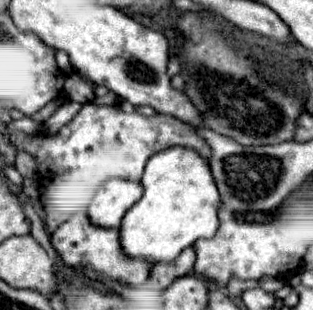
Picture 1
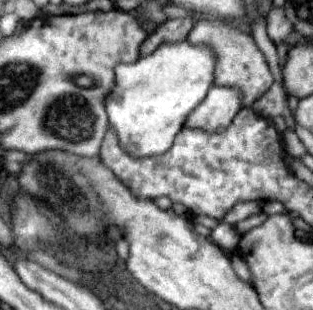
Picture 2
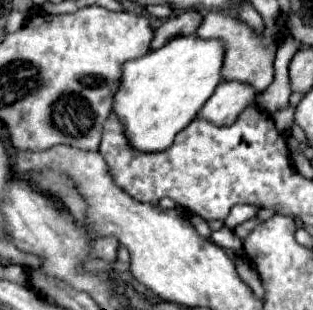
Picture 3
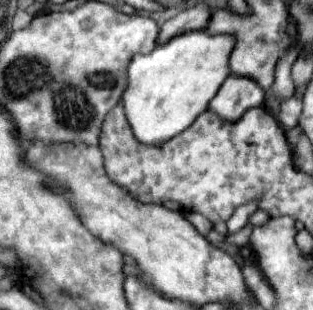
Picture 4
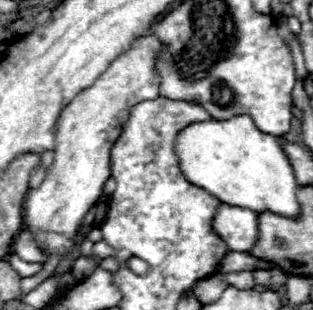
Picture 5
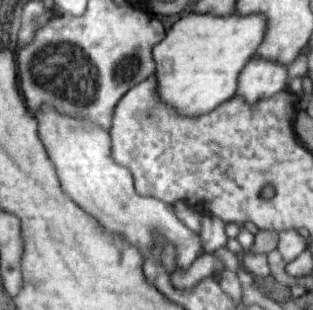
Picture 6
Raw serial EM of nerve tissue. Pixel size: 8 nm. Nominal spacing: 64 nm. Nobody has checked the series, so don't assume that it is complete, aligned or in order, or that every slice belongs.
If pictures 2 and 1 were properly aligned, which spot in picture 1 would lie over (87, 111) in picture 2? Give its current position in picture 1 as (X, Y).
(232, 188)

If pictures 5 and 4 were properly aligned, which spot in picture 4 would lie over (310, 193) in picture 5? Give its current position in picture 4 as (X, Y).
(225, 13)

